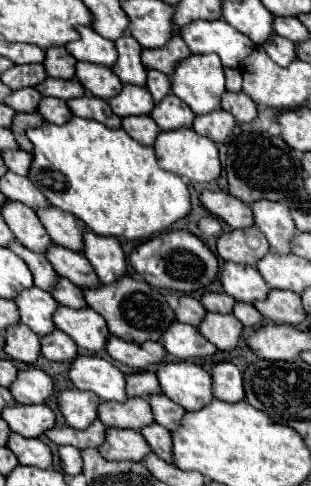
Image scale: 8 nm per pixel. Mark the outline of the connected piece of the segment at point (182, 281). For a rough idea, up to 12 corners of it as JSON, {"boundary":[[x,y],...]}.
{"boundary":[[190,231],[140,243],[130,265],[148,285],[204,293],[214,253]]}

